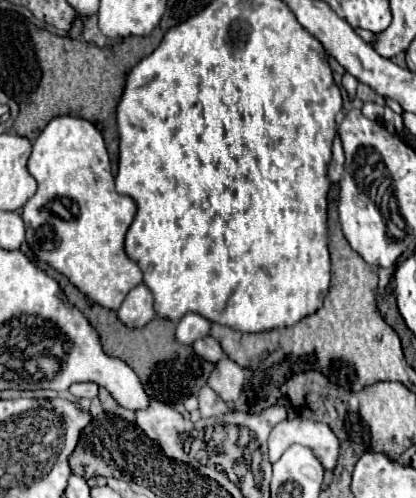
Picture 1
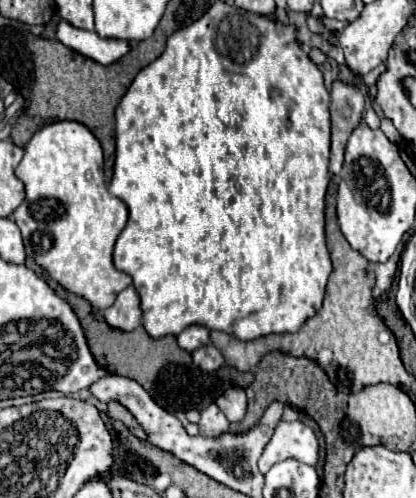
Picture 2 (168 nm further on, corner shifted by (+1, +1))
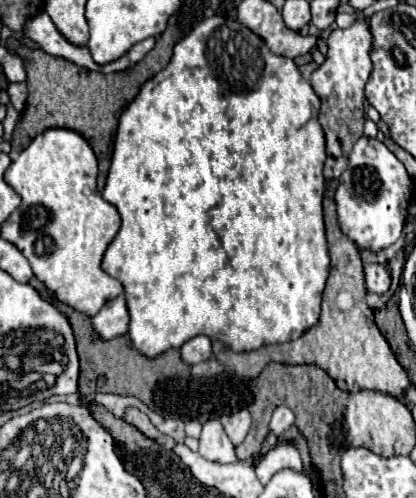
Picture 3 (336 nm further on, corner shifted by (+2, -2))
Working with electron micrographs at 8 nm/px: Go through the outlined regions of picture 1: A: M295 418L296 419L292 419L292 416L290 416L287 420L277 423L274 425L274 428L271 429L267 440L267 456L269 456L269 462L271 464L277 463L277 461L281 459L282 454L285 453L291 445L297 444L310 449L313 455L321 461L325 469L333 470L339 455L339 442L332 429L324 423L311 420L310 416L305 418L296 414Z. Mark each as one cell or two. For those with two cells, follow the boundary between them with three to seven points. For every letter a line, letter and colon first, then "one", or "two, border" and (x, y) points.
A: one

